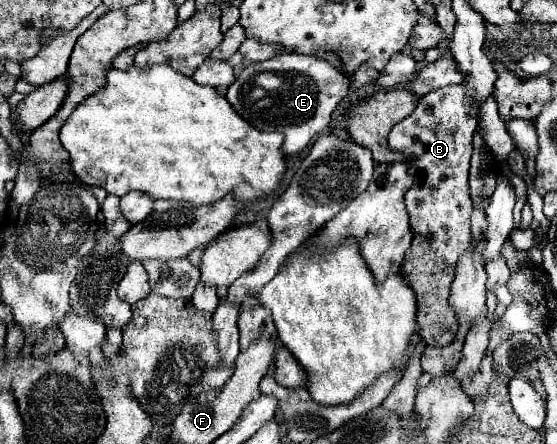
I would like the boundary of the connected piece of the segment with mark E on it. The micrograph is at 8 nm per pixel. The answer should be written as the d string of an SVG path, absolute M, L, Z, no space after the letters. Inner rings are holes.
M282 52L270 60L246 66L240 72L240 76L234 80L234 84L228 86L226 100L252 126L266 132L272 132L272 130L282 132L286 136L284 154L290 156L290 154L302 152L316 134L328 130L330 114L340 104L340 100L348 94L348 86L350 86L348 76L344 76L332 64L318 60L314 56ZM260 72L274 72L282 76L286 80L286 86L278 90L270 90L270 92L262 90L254 82L256 74Z

